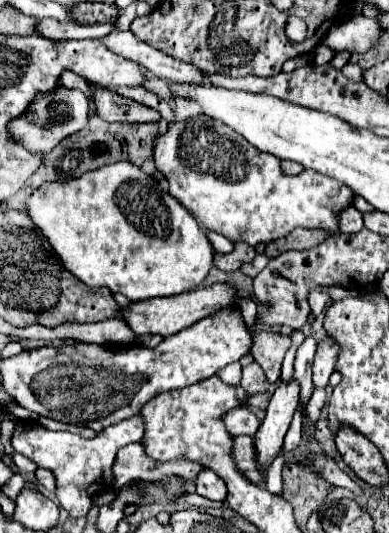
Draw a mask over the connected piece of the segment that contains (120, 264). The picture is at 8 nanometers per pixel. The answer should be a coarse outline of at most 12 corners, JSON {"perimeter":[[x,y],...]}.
{"perimeter":[[124,159],[26,199],[66,271],[134,303],[192,291],[214,249]]}

